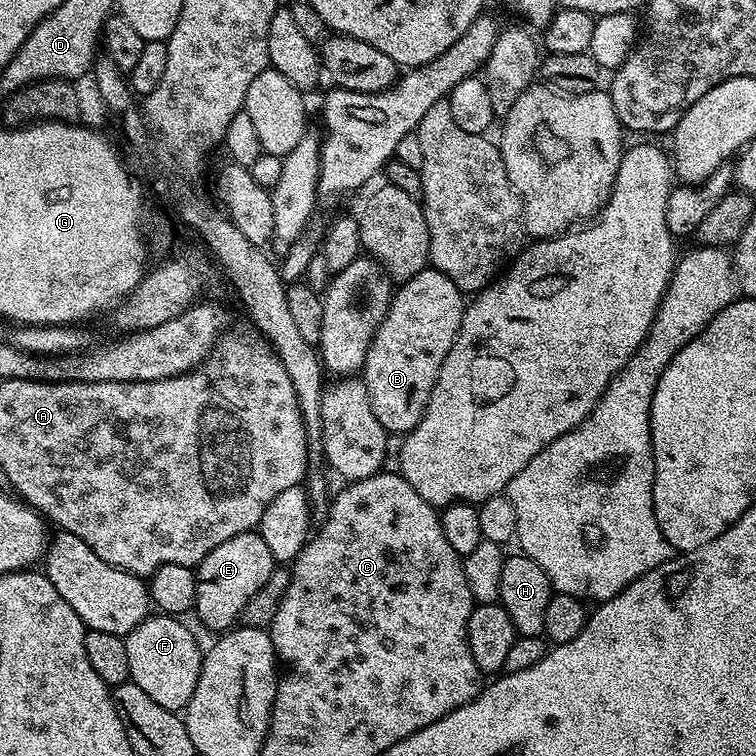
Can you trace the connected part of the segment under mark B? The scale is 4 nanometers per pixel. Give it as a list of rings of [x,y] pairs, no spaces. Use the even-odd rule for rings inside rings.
[[[433,266],[422,269],[395,289],[392,305],[374,334],[362,369],[374,418],[382,422],[389,434],[414,430],[424,416],[438,370],[442,370],[442,362],[450,354],[450,346],[454,346],[465,307],[465,293]]]

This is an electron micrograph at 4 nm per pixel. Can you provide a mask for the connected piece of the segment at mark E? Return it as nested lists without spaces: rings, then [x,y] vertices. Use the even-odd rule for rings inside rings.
[[[259,531],[243,532],[222,546],[214,546],[202,562],[195,565],[196,573],[196,606],[197,616],[212,634],[223,634],[239,621],[242,610],[262,586],[266,586],[266,578],[270,578],[272,569],[278,561],[270,554],[266,542],[262,542]]]

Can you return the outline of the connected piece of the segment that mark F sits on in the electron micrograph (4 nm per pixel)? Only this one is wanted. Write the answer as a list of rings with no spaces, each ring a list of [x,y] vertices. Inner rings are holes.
[[[150,614],[134,630],[124,637],[126,659],[130,662],[129,681],[140,687],[158,706],[166,706],[166,710],[177,714],[183,713],[190,702],[190,694],[194,694],[194,686],[198,686],[198,674],[202,659],[202,647],[196,641],[196,636],[184,625],[183,619],[167,614]]]

